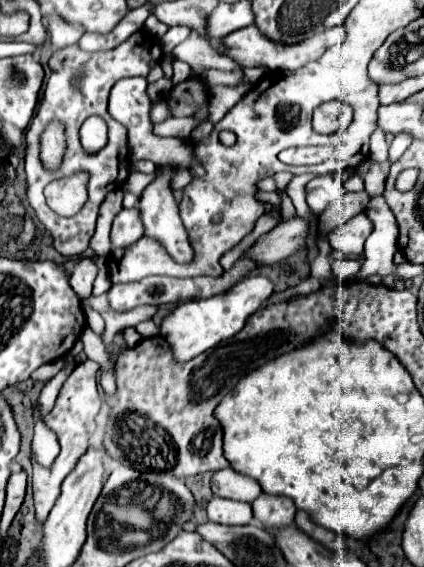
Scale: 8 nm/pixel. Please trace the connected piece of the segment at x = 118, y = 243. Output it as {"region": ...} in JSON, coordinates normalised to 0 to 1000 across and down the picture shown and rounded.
{"region":[[[325,367],[283,370],[259,406],[259,427],[269,437],[297,437],[335,420],[335,392],[325,388]]]}

